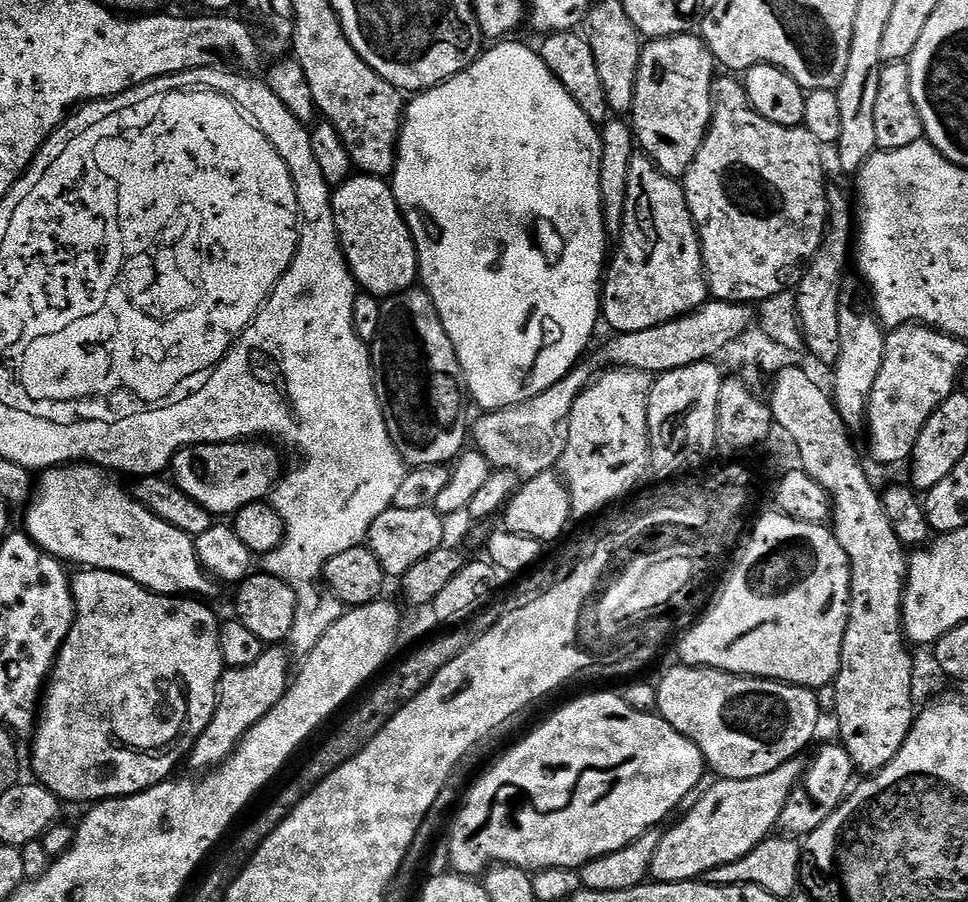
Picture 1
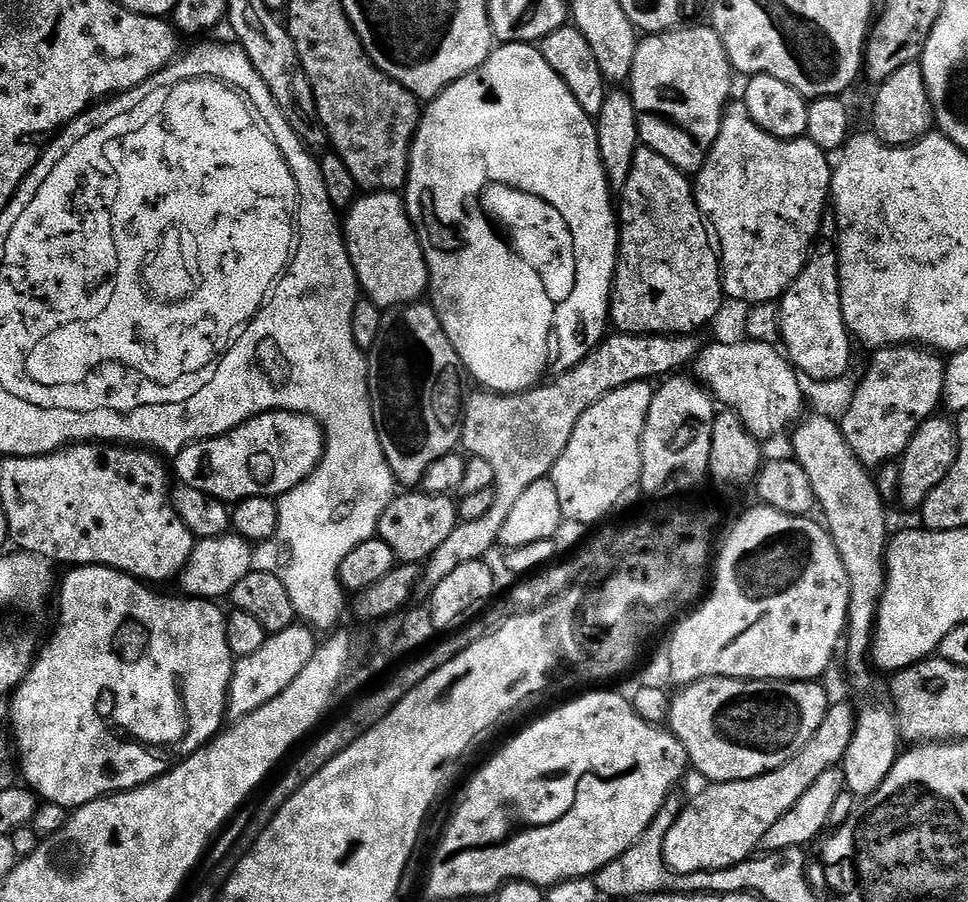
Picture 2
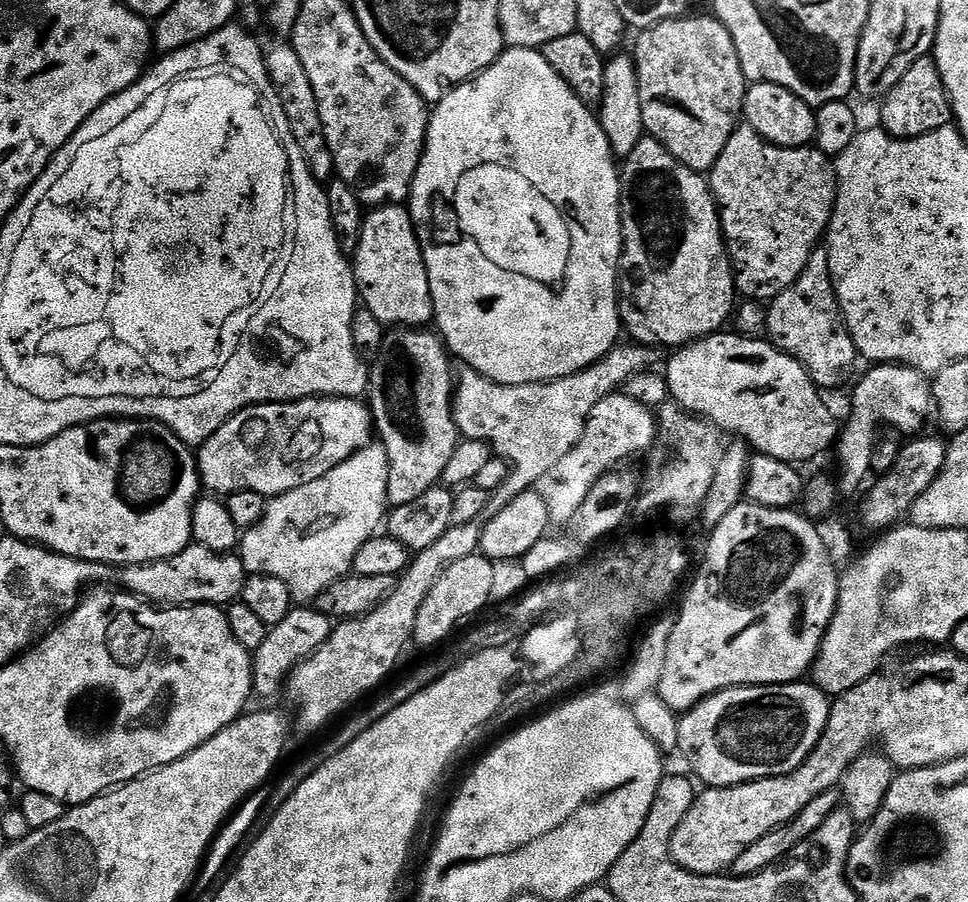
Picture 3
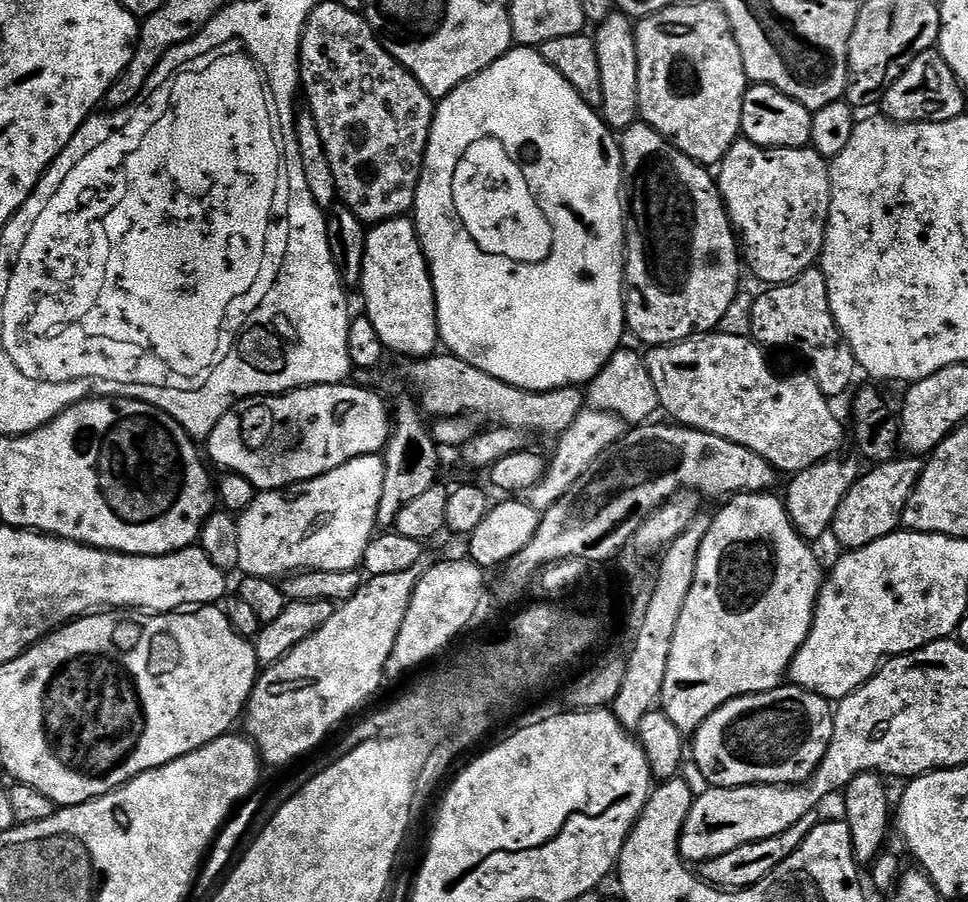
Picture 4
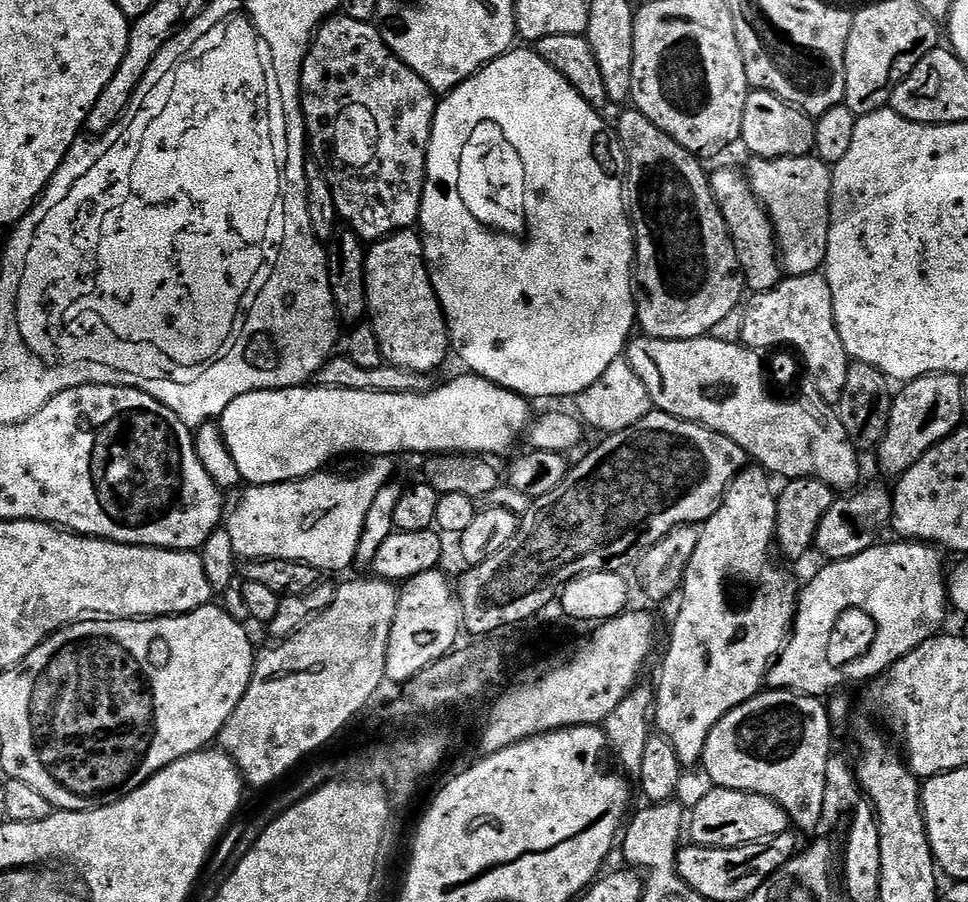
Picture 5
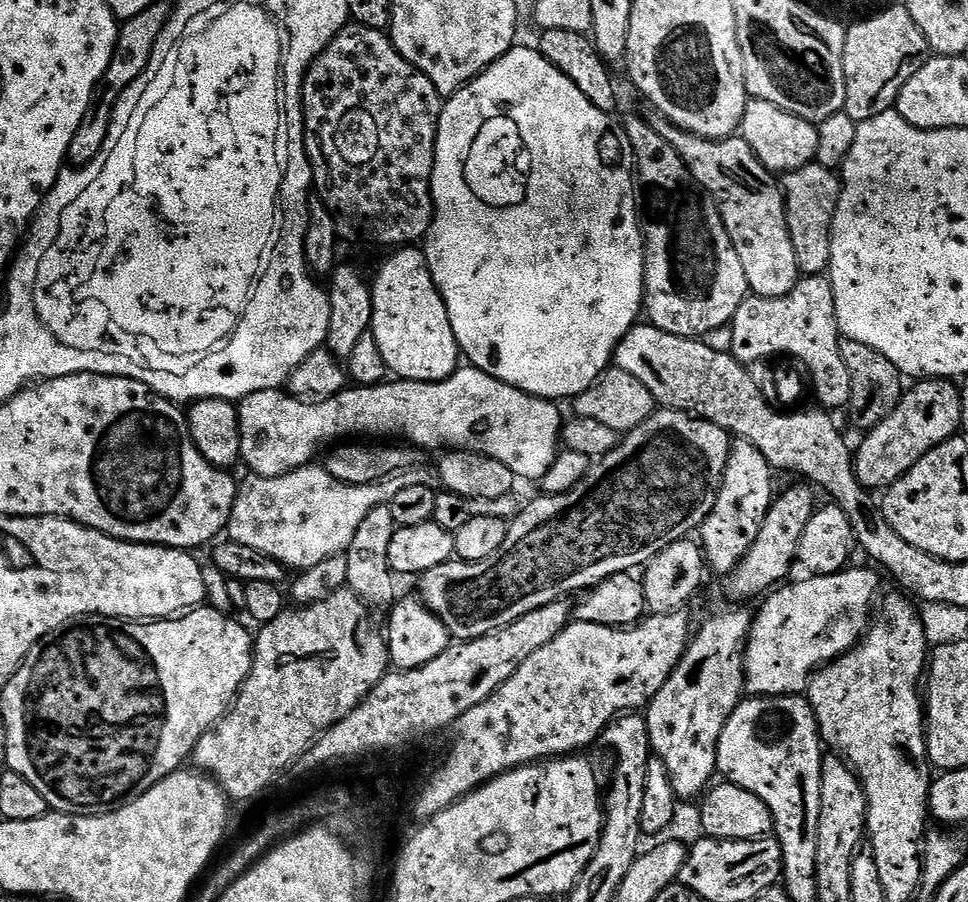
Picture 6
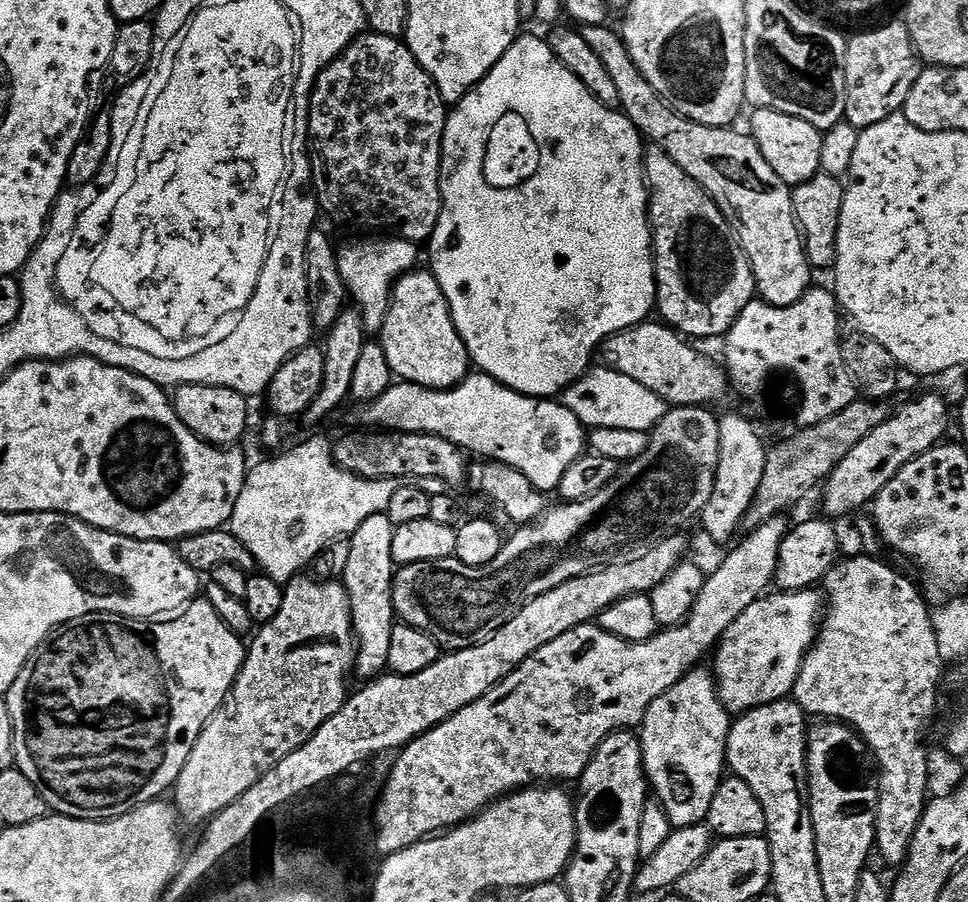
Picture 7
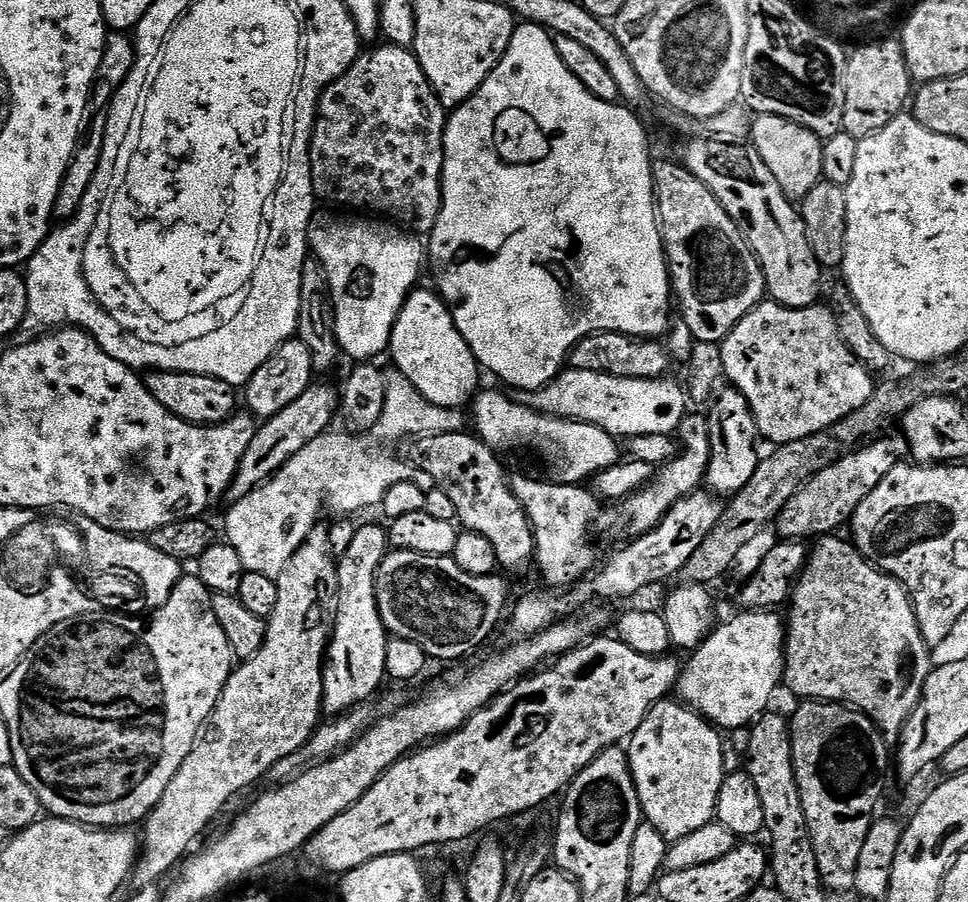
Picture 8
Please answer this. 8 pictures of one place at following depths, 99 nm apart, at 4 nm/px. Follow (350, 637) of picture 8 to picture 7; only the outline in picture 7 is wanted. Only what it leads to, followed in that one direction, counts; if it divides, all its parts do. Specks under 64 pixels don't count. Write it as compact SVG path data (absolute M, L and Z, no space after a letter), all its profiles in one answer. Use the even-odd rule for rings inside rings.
M377 514L366 518L366 522L362 522L362 526L358 526L348 540L350 558L347 559L342 583L348 591L352 631L356 633L354 672L364 682L376 679L388 668L390 638L398 620L392 601L392 580L396 577L398 567L392 561L396 530L388 515Z

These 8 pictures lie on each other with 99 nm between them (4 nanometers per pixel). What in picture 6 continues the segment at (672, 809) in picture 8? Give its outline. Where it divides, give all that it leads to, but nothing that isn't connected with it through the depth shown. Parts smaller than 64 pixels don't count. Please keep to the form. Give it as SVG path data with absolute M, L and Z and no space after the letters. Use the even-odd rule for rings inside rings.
M728 607L732 608L724 608L721 612L716 612L713 616L706 617L704 625L702 625L701 628L697 627L695 629L692 639L688 641L688 648L684 651L682 662L678 662L674 674L670 674L670 678L666 678L666 686L662 686L662 690L658 690L658 694L651 700L646 708L646 719L648 722L650 742L652 743L652 752L654 753L655 759L666 762L666 770L670 774L670 782L674 786L676 795L681 801L692 800L695 796L697 796L697 798L703 797L705 793L709 791L710 785L713 783L712 776L715 777L717 775L716 755L718 754L718 738L722 738L722 730L726 726L730 714L740 704L746 692L744 687L744 645L748 642L748 633L752 631L754 616L751 611L748 613L747 610L744 609L747 607Z

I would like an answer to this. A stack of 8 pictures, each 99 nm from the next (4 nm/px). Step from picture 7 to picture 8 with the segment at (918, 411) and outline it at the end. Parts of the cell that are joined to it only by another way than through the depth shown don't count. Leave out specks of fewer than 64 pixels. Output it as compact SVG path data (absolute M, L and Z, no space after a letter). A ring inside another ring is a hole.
M898 436L884 438L886 437L865 443L857 452L845 451L839 460L816 476L810 477L808 483L794 494L776 520L774 528L781 532L779 535L786 540L803 541L804 536L819 538L835 533L843 524L845 527L866 498L866 494L870 494L870 490L874 490L874 486L878 486L886 478L886 474L896 464L901 463L902 454L907 453L906 440Z

